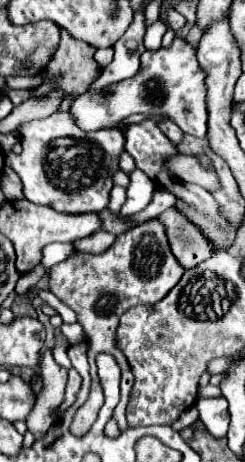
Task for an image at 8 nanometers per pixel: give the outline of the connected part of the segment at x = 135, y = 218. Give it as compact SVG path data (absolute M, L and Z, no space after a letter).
M156 187L154 197L152 197L152 203L142 213L132 215L130 217L130 223L132 225L140 225L140 223L144 223L148 219L154 219L160 213L164 213L166 209L170 209L174 203L176 203L176 199L174 199L174 195L170 195L170 191L162 191L162 187Z

